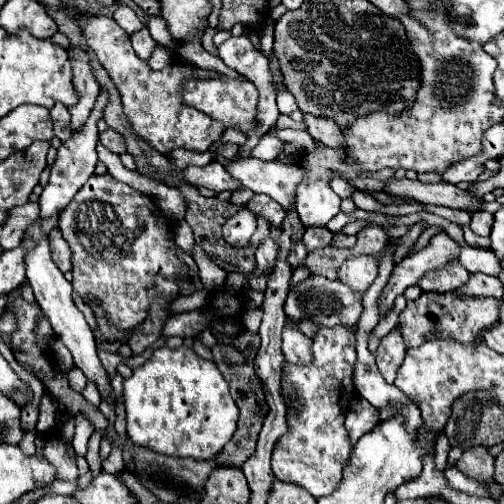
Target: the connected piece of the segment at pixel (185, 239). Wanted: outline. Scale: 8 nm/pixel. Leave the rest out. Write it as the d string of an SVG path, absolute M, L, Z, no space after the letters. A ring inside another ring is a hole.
M184 219L176 224L174 234L176 244L181 247L185 253L191 255L191 251L194 250L195 239L192 229Z

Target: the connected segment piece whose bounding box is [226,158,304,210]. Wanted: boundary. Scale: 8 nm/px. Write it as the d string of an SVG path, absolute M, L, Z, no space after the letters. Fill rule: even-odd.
M258 158L232 160L226 164L226 170L232 178L242 182L244 188L250 188L256 194L268 194L282 204L284 210L290 208L296 186L304 178L304 168L300 166L288 166L276 160L264 162Z

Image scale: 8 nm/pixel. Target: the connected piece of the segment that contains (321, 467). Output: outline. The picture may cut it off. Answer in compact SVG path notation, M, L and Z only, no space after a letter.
M318 326L312 338L312 362L284 362L282 394L288 406L288 432L280 436L274 446L272 472L278 480L296 484L316 498L336 490L354 450L344 426L348 404L356 398L352 382L352 372L356 368L354 330L354 326Z

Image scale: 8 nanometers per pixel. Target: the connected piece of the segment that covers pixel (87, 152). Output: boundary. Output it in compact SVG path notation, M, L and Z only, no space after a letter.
M100 92L92 114L84 126L84 130L76 132L70 136L70 140L66 140L60 148L58 148L58 156L56 162L50 170L50 182L44 186L44 192L40 194L40 218L50 218L50 216L58 216L64 206L68 206L68 202L72 202L72 198L76 196L76 192L84 186L84 182L94 174L94 164L96 164L96 142L98 142L98 128L96 122L102 118L102 108L108 102L106 94Z

